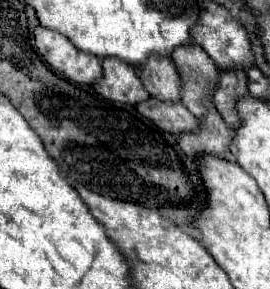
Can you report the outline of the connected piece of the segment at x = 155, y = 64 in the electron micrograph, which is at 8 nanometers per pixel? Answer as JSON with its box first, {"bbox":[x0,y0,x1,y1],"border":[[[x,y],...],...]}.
{"bbox":[139,56,181,102],"border":[[[151,56],[149,62],[145,62],[145,68],[139,68],[139,76],[149,96],[171,102],[181,100],[181,80],[171,60]]]}

